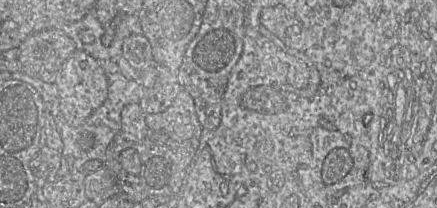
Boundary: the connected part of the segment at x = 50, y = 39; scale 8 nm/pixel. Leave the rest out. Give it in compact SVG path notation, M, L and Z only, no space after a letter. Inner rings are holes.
M61 29L28 36L18 47L21 71L47 83L55 83L66 60L77 51L75 42Z

